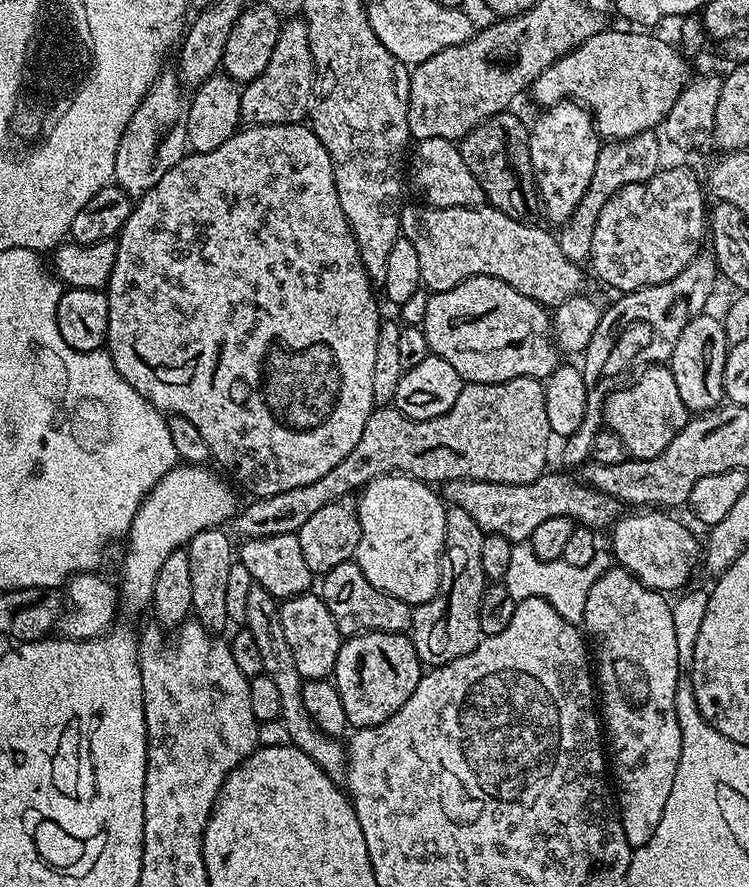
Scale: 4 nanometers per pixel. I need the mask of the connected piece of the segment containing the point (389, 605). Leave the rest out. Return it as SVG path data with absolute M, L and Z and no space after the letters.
M355 559L342 562L342 566L334 566L334 570L323 573L321 580L324 581L320 584L318 595L326 610L330 610L341 637L359 636L362 632L407 633L411 629L413 605L370 586Z

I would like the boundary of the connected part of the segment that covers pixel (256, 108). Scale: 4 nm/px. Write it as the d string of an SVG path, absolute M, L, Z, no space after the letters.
M303 18L285 19L280 25L274 54L266 62L266 70L240 93L240 119L248 126L278 126L299 124L309 115L312 107L312 83L316 81L316 67L310 54L308 27Z

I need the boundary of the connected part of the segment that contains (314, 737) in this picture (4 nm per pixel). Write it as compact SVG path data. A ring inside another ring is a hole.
M253 585L246 594L246 630L254 634L254 642L262 654L263 675L269 676L278 690L282 702L280 719L284 721L286 730L290 730L292 745L302 754L314 758L318 766L327 776L340 782L345 779L348 766L348 753L345 745L335 736L328 736L306 714L306 706L302 706L302 686L305 679L298 674L298 666L294 663L294 654L290 651L290 642L286 642L286 634L282 634L282 618L280 617L280 604L269 594L265 588Z

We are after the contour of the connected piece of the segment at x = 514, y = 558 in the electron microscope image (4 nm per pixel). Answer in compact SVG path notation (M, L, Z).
M527 541L513 543L510 552L509 569L504 575L503 584L518 602L528 597L542 597L567 621L578 624L584 619L586 597L590 587L598 578L614 566L614 557L609 549L598 548L590 566L572 566L565 560L544 560L538 558Z

